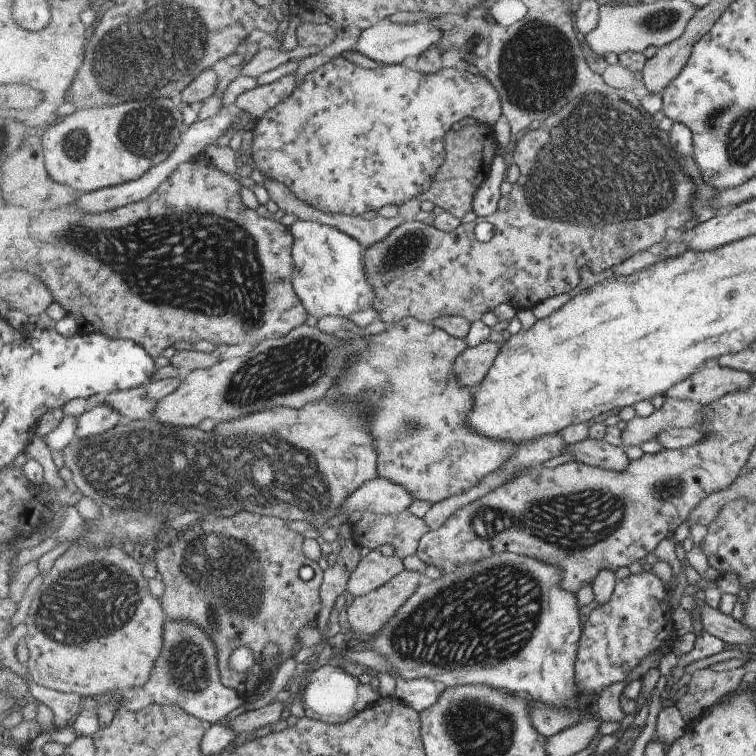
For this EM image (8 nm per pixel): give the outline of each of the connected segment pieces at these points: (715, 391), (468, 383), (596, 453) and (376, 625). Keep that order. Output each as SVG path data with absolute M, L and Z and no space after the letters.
M717 363L707 364L667 393L667 396L681 398L708 405L724 394L744 389L754 380L743 370L729 369Z
M486 340L475 347L468 347L466 352L458 358L454 369L460 383L464 387L475 389L480 387L503 347L503 342Z
M585 439L569 445L566 453L574 457L573 461L592 467L604 467L607 470L622 471L631 462L624 448L609 444L603 440Z
M405 569L401 574L392 578L386 585L370 592L369 594L354 597L352 604L347 609L351 631L355 638L361 638L361 642L372 638L399 612L399 609L415 594L415 591L425 581L425 576L420 570Z

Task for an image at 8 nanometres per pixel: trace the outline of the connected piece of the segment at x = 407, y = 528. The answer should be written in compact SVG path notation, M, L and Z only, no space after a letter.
M411 512L400 513L364 513L363 517L353 527L353 540L361 547L367 546L370 550L379 550L385 545L390 545L402 559L405 556L413 556L418 551L421 539L431 531L425 519L418 518Z

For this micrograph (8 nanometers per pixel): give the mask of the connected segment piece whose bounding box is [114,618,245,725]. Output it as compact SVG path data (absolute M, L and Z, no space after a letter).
M167 618L162 653L155 663L147 684L120 691L122 700L114 703L116 708L121 708L122 704L138 713L154 704L177 705L208 725L223 722L237 706L245 702L238 691L222 681L218 646L212 636L199 623L187 619Z

